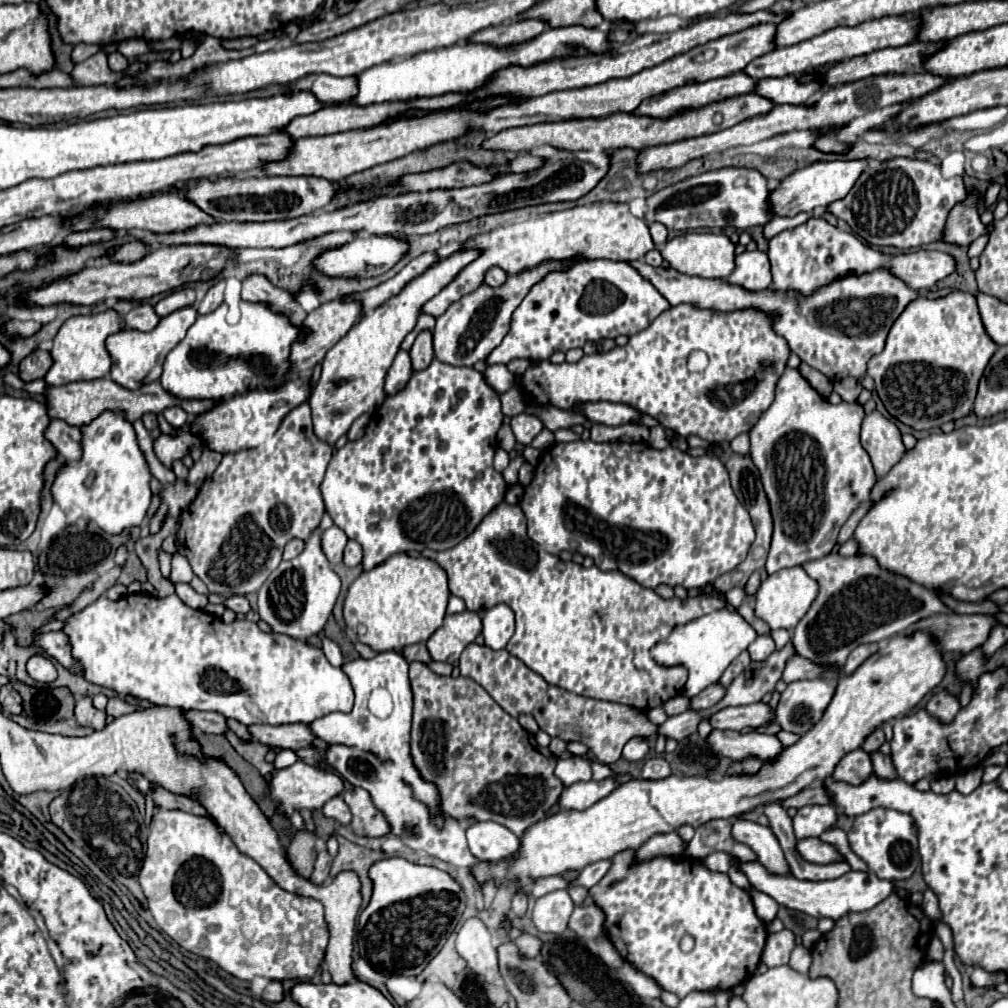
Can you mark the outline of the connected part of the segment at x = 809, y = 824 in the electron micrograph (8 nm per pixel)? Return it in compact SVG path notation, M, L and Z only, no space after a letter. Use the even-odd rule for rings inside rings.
M804 806L792 818L794 834L798 840L820 836L824 830L836 824L836 810L834 806Z

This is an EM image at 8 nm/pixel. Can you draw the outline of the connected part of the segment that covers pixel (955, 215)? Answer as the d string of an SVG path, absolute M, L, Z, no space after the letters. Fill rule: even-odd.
M976 192L968 194L964 204L954 206L954 210L950 212L950 220L946 222L946 236L944 236L946 242L958 244L958 246L968 246L978 236L982 236L994 228L994 226L982 224L978 210L976 210L976 206L978 206L976 196L978 196Z

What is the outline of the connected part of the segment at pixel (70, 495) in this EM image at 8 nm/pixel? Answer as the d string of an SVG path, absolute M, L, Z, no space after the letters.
M104 410L90 424L80 426L80 432L82 432L82 458L76 464L64 464L56 472L56 478L50 488L54 504L58 504L68 514L70 520L88 518L90 522L96 522L108 534L122 534L126 530L132 530L134 526L142 526L146 510L150 506L150 498L152 498L152 492L150 492L152 474L148 468L146 456L138 446L132 422L126 420L124 412Z

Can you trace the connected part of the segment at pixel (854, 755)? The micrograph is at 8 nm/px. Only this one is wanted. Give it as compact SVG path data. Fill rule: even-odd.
M856 748L852 752L848 752L836 766L832 778L836 782L846 782L852 786L858 786L862 782L866 782L870 776L874 774L872 768L872 758L868 752L864 752L862 748Z

